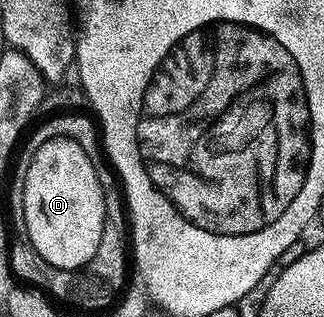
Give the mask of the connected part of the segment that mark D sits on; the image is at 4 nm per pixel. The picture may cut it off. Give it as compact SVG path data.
M60 139L49 146L40 146L40 154L34 154L32 159L34 164L30 171L28 196L24 205L24 230L30 236L30 240L36 241L36 246L40 246L40 254L44 258L48 258L48 262L56 262L56 266L73 266L74 269L81 270L94 256L94 252L98 252L98 244L104 235L104 193L102 192L102 184L98 184L98 176L93 174L90 160L85 158L82 148L75 140Z

